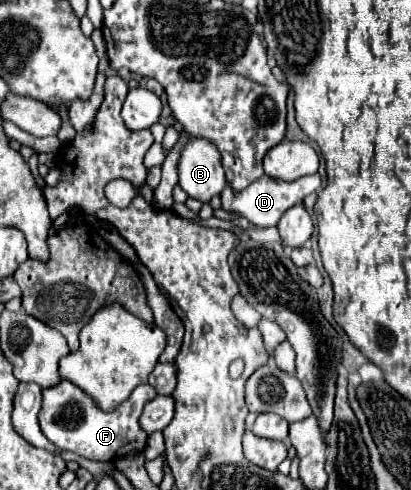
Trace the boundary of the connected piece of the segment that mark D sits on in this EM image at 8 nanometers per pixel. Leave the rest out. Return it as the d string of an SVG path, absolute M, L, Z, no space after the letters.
M319 174L299 178L297 182L275 182L269 176L261 176L259 180L255 180L253 184L249 184L241 192L233 192L233 188L225 188L221 192L221 200L223 200L223 210L237 210L241 216L249 218L249 222L255 224L257 228L267 228L267 226L277 226L279 218L291 206L303 202L303 198L309 196L311 192L315 192L319 186L321 186L321 176Z

